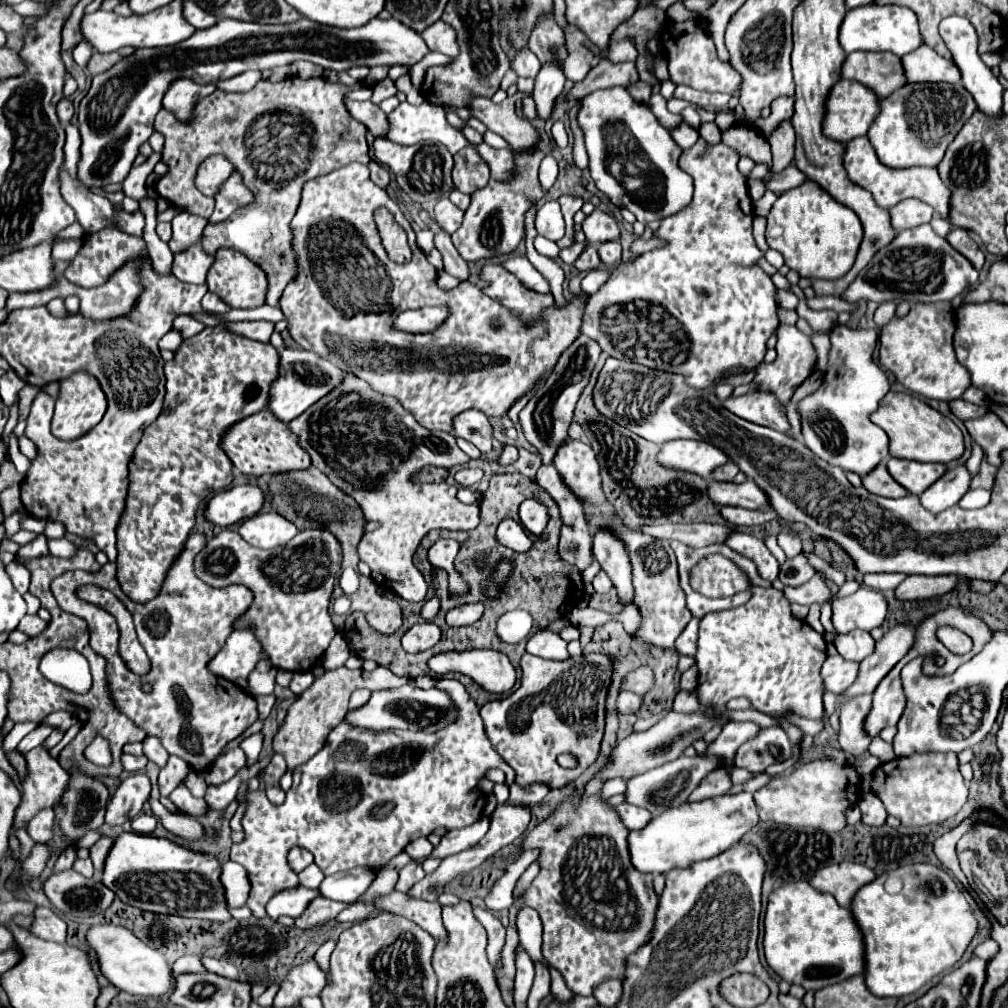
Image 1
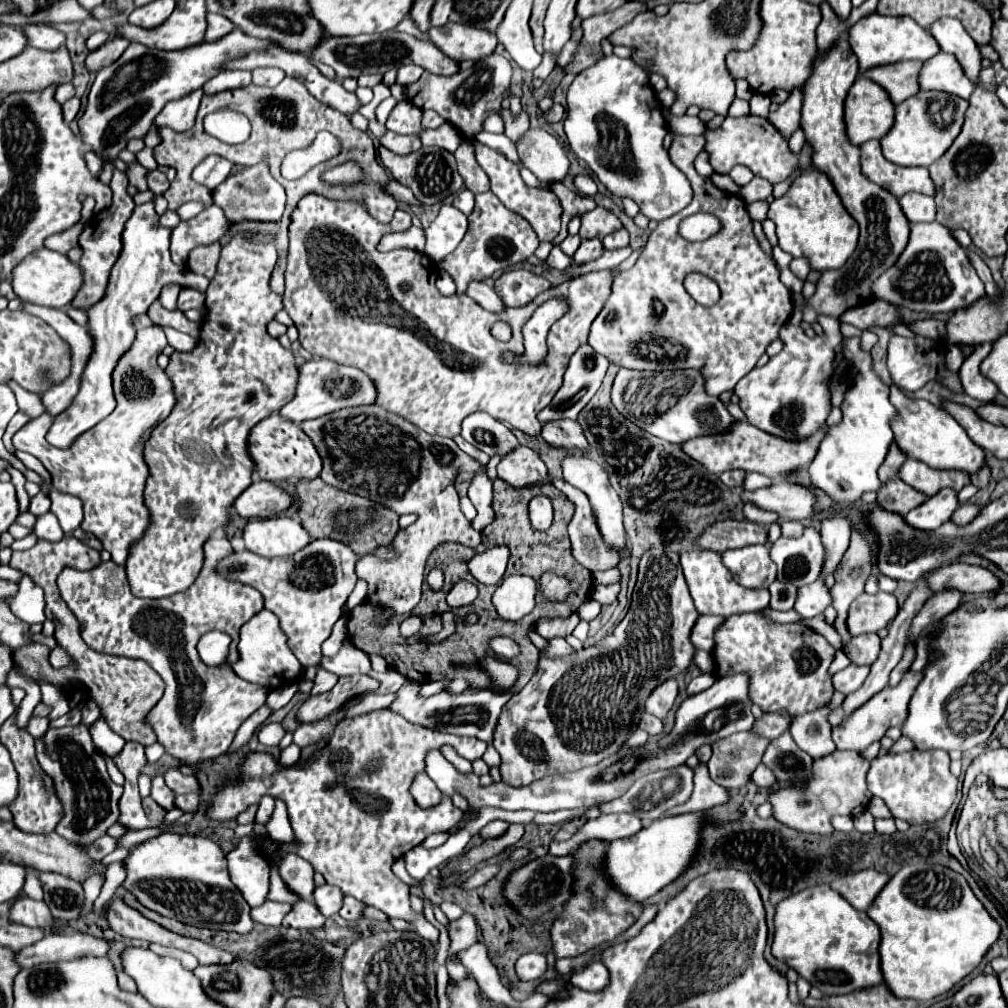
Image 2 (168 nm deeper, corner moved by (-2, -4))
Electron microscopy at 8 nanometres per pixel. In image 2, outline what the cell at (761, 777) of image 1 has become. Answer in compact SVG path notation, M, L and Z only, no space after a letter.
M699 763L695 767L695 791L693 791L691 799L685 805L671 809L671 813L667 813L667 815L689 813L689 811L707 811L707 809L713 809L717 805L725 805L727 801L731 801L731 793L727 789L723 789L721 785L715 785L709 779L707 765Z

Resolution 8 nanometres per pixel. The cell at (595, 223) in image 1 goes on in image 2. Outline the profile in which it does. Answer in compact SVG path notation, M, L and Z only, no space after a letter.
M595 207L591 213L581 215L579 235L583 239L603 239L603 237L607 237L609 233L615 233L621 227L623 225L617 219L617 215L613 215L611 211L603 209L603 207Z

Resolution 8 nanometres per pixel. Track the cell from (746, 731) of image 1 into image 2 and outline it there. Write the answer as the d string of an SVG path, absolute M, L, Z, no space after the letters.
M763 713L763 717L755 721L755 725L753 725L751 731L757 737L763 737L763 739L773 741L783 731L787 731L789 721L791 721L791 717L789 715L783 715L783 713Z

